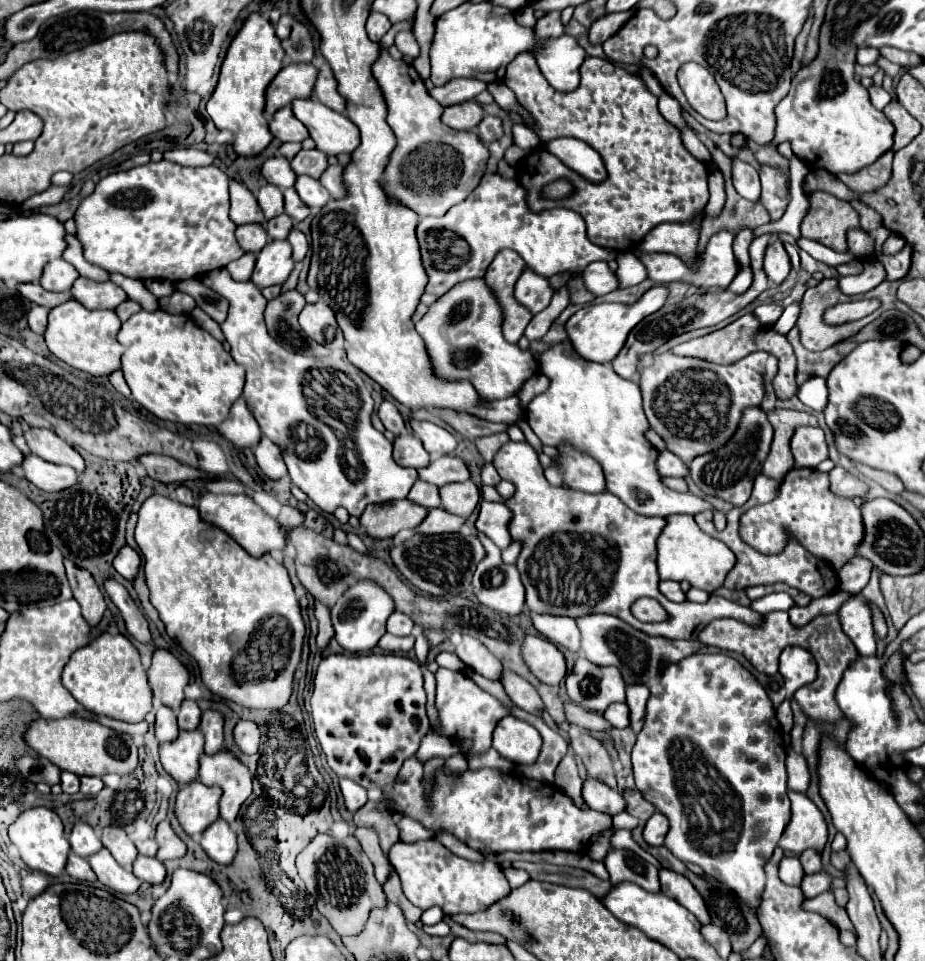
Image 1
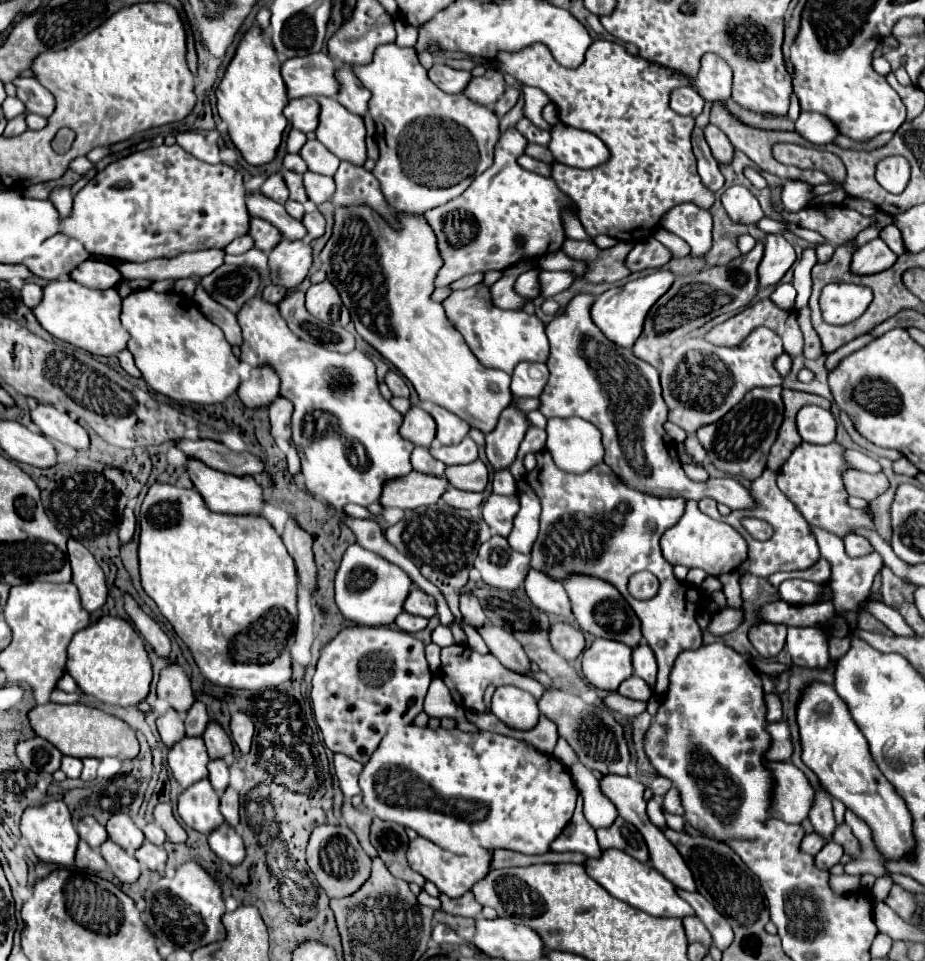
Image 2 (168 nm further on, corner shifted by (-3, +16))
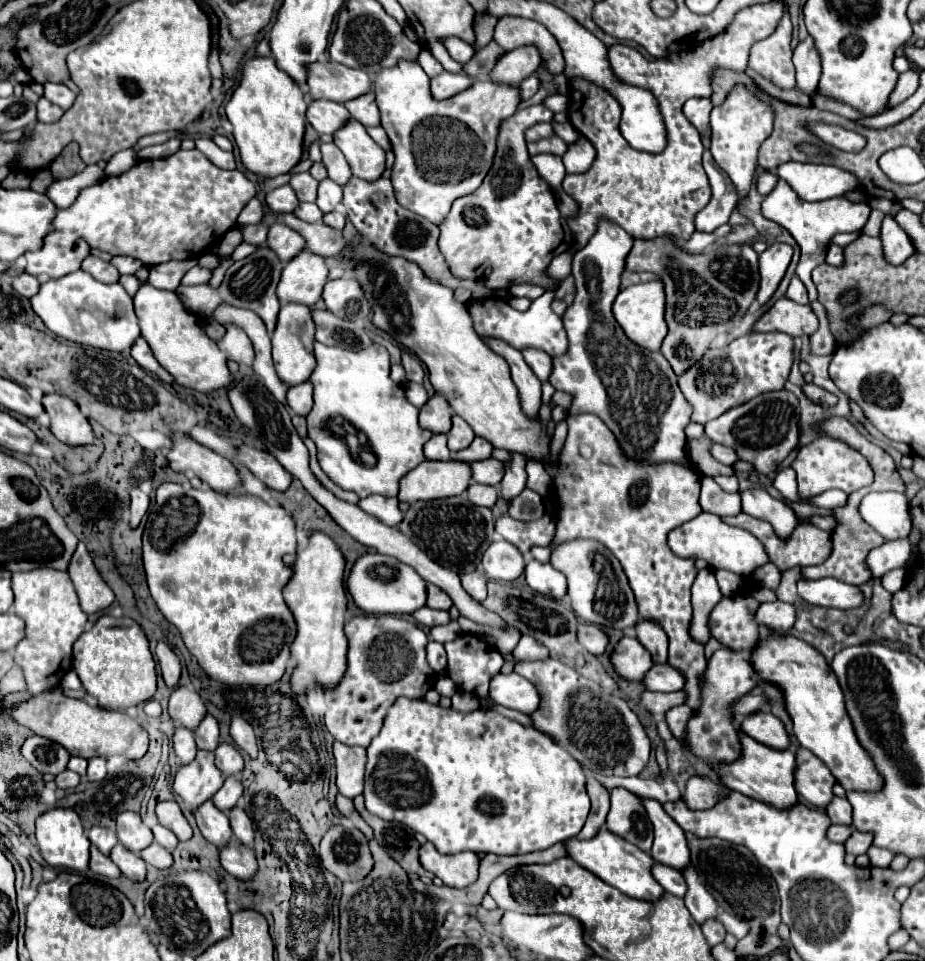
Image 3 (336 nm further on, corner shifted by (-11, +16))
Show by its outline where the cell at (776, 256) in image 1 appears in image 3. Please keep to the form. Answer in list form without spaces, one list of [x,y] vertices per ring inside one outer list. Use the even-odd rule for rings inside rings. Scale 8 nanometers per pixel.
[[[774,242],[768,250],[764,250],[760,254],[760,290],[758,290],[758,296],[756,300],[760,304],[766,304],[772,294],[776,292],[780,280],[784,278],[786,274],[786,268],[792,260],[792,254],[794,254],[794,248],[790,244],[784,244],[784,242]]]

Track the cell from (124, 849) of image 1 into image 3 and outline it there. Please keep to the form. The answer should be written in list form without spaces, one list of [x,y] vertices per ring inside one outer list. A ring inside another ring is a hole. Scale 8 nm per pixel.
[[[122,812],[122,814],[118,814],[116,828],[118,828],[118,840],[130,852],[138,854],[140,850],[144,850],[146,846],[152,844],[152,832],[150,832],[150,828],[134,812]]]

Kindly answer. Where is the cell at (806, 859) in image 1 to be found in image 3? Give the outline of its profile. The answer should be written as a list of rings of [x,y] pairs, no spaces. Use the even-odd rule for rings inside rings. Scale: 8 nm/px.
[[[800,748],[796,752],[796,764],[796,788],[800,798],[806,804],[824,810],[834,798],[832,788],[836,784],[836,778],[818,758],[814,758],[814,754],[806,752],[806,748]]]

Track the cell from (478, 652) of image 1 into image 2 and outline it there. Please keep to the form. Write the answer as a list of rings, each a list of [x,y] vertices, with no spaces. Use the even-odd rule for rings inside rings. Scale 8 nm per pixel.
[[[462,592],[460,594],[460,612],[464,616],[464,622],[470,624],[470,626],[482,624],[482,620],[486,620],[486,616],[482,612],[482,606],[472,592]]]

